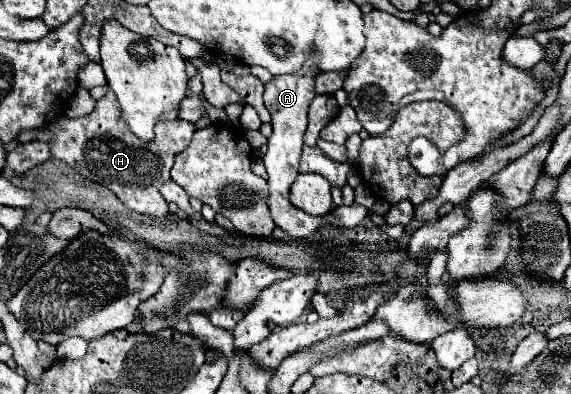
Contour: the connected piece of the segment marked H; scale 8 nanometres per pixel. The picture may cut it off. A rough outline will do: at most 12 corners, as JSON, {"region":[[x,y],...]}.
{"region":[[112,91],[90,115],[18,135],[110,189],[128,209],[166,217],[160,185],[192,141],[160,121],[142,141]]}

